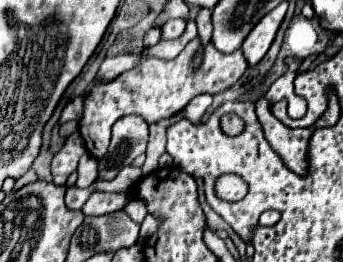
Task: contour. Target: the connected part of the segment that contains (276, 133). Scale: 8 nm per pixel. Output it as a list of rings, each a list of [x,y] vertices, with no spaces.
[[[265,97],[257,101],[257,117],[263,125],[269,145],[283,157],[285,165],[299,175],[307,173],[307,145],[315,129],[289,129],[281,125],[281,121],[271,117],[271,104]]]

